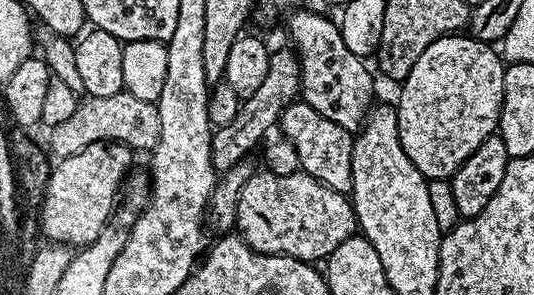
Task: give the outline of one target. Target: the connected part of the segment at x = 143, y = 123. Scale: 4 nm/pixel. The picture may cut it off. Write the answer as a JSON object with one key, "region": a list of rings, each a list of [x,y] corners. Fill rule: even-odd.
{"region":[[[126,91],[104,97],[84,96],[77,111],[73,111],[73,116],[65,119],[65,123],[54,125],[50,133],[49,153],[55,159],[77,155],[77,151],[85,151],[85,147],[102,141],[115,141],[119,145],[126,145],[132,151],[150,151],[155,148],[161,135],[159,106],[153,101],[137,99],[137,95]]]}

